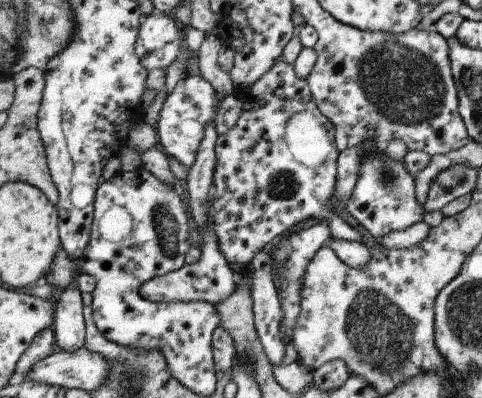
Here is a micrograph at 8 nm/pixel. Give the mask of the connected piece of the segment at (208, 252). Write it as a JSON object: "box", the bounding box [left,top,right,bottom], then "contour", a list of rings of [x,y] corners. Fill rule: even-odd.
{"box":[138,192,237,304],"contour":[[[210,192],[209,200],[207,200],[207,220],[205,220],[205,226],[201,230],[199,260],[193,264],[184,264],[177,270],[144,282],[138,291],[145,300],[153,303],[175,303],[202,299],[205,302],[209,302],[209,304],[217,304],[233,294],[236,289],[237,275],[231,270],[229,264],[225,262],[223,254],[217,248],[217,236],[215,236],[215,231],[213,230],[211,202],[213,202],[212,192]]]}

